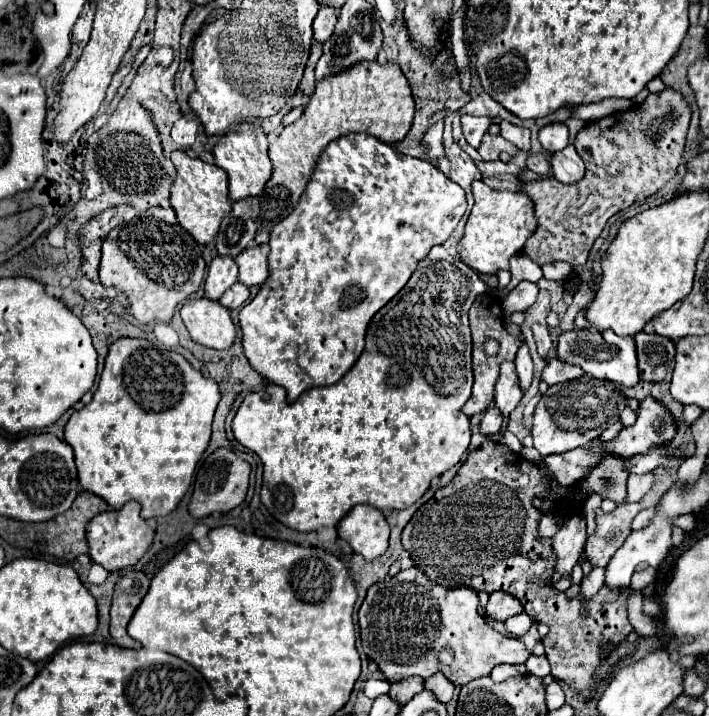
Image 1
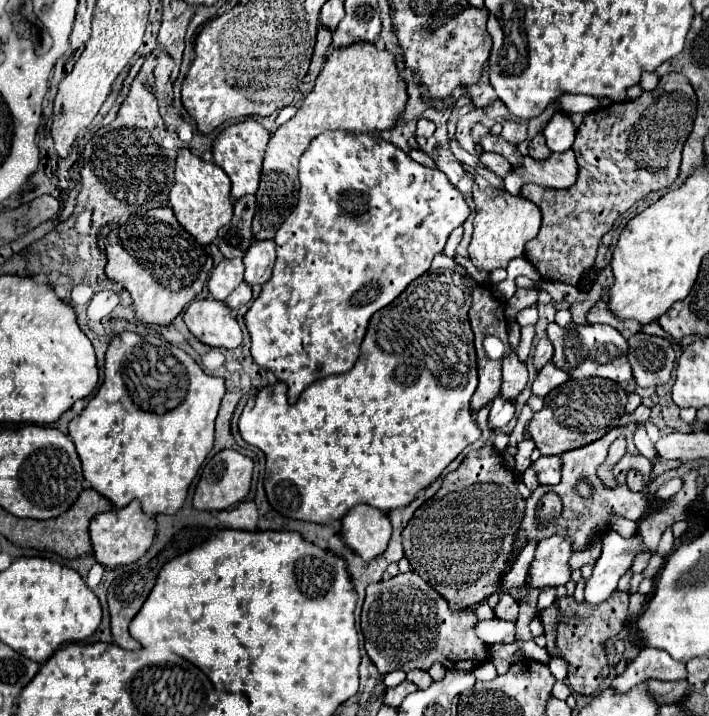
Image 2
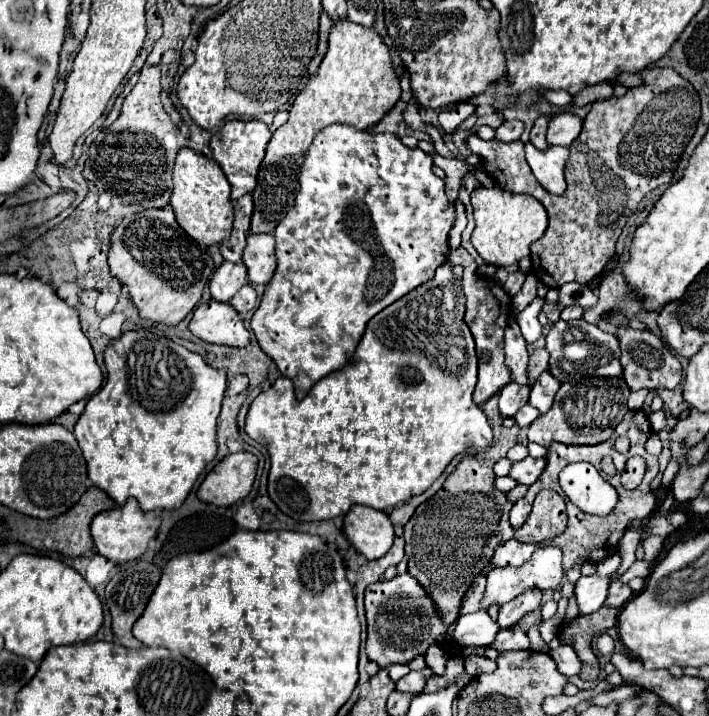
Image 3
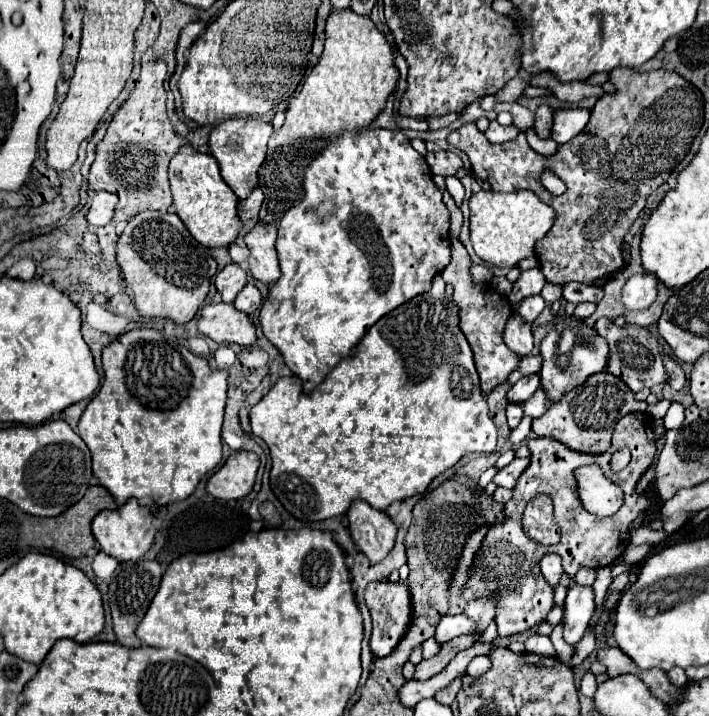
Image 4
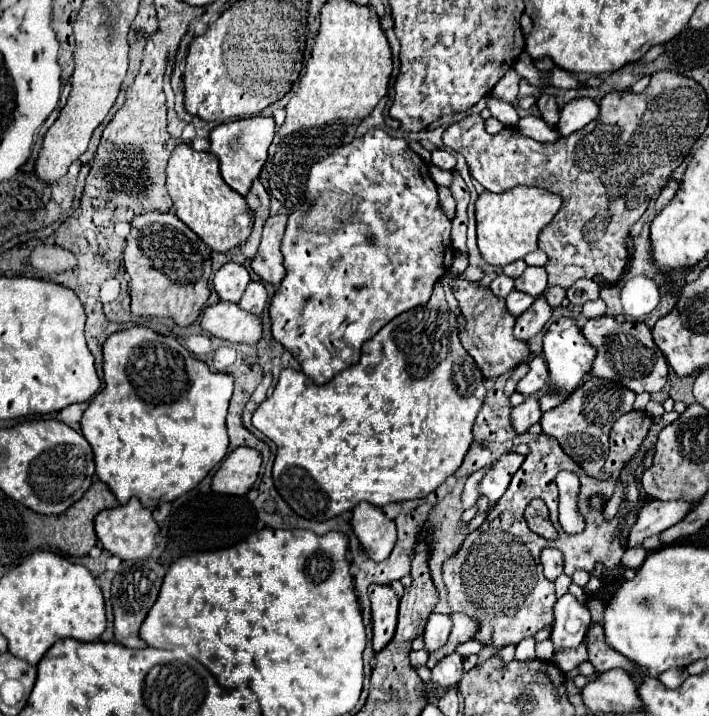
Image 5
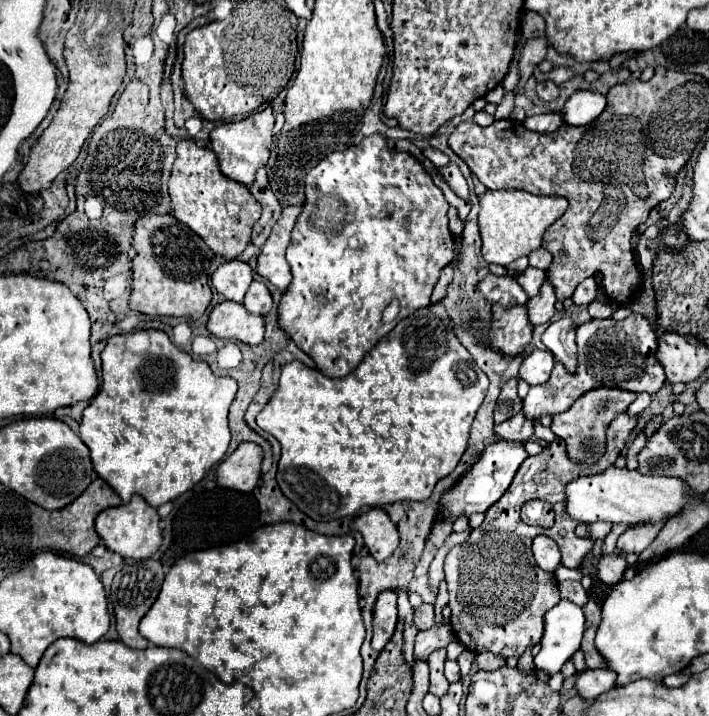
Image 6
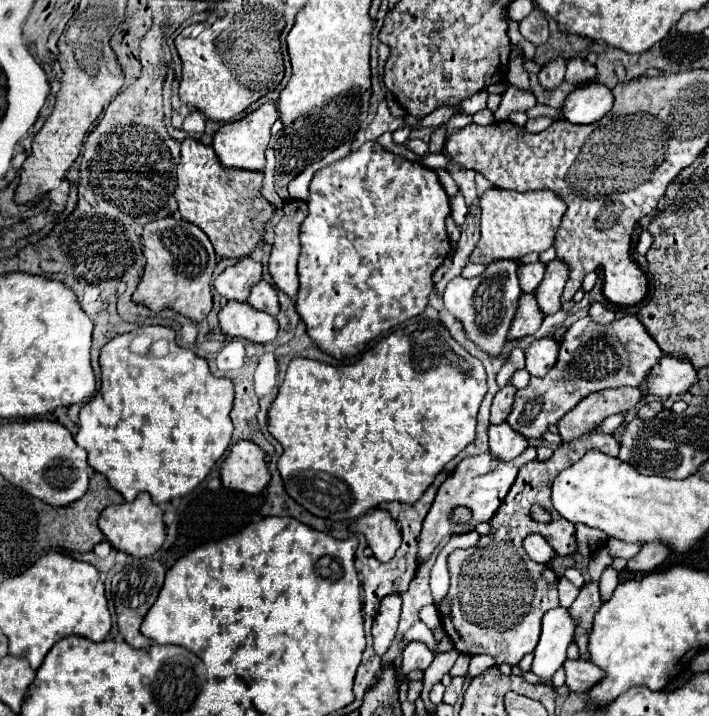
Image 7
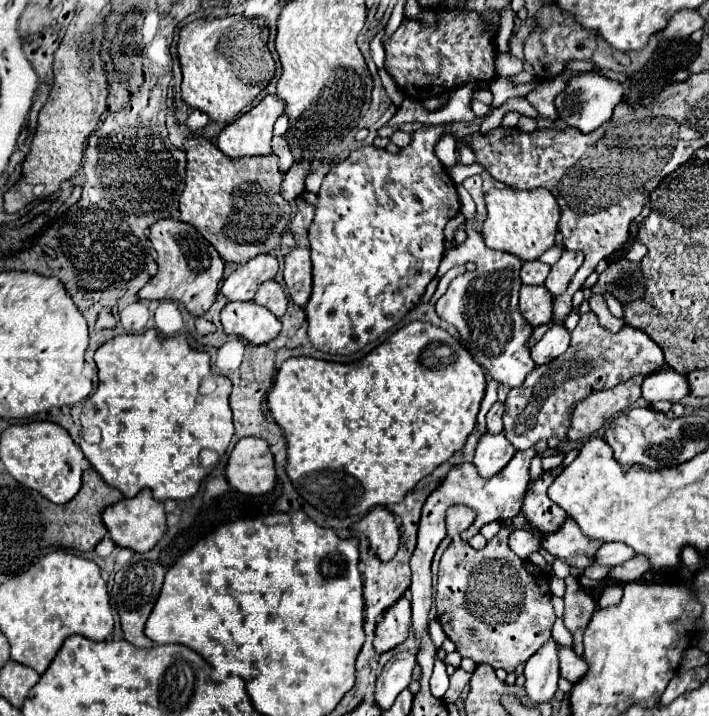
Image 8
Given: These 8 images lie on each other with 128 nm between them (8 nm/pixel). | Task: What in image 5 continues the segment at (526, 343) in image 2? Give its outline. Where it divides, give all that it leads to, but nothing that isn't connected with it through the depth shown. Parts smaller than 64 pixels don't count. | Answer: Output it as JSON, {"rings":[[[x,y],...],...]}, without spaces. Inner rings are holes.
{"rings":[[[512,290],[510,294],[508,294],[508,298],[506,298],[506,306],[508,306],[508,312],[510,314],[524,314],[530,306],[532,306],[532,302],[534,302],[536,298],[532,298],[532,296],[528,296],[528,294],[522,294],[522,292],[518,292],[518,290]]]}

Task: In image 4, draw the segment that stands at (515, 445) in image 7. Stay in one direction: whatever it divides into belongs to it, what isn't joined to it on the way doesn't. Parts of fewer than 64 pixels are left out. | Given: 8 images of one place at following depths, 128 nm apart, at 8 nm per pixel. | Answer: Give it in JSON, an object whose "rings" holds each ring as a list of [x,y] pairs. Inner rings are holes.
{"rings":[[[540,386],[540,388],[534,392],[534,396],[532,396],[530,400],[526,400],[522,406],[524,406],[524,414],[526,414],[526,416],[536,418],[536,416],[544,414],[544,412],[552,406],[552,400],[548,400],[544,388]]]}

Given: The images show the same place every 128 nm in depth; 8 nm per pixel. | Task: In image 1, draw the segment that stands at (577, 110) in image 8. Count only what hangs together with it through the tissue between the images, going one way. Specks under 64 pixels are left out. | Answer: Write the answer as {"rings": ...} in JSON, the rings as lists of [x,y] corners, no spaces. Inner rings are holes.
{"rings":[[[548,124],[538,132],[538,140],[544,150],[554,154],[568,146],[568,128],[566,124]]]}

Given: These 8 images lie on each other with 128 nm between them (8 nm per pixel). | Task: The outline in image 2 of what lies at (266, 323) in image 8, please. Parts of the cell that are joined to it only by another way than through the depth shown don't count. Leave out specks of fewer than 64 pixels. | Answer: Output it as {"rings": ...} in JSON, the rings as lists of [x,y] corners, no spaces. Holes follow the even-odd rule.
{"rings":[[[212,298],[194,300],[184,314],[184,322],[190,332],[208,346],[236,348],[242,342],[242,330],[224,302]]]}

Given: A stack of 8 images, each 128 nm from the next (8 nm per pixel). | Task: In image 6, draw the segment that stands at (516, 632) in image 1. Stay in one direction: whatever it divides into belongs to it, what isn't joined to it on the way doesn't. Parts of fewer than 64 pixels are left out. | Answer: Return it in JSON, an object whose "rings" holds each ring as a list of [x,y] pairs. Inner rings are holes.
{"rings":[[[438,624],[438,626],[432,626],[424,632],[418,632],[416,636],[416,644],[414,644],[414,658],[420,658],[420,660],[428,660],[428,656],[438,650],[438,648],[446,648],[452,640],[454,640],[454,632],[452,632],[452,626],[450,624]]]}

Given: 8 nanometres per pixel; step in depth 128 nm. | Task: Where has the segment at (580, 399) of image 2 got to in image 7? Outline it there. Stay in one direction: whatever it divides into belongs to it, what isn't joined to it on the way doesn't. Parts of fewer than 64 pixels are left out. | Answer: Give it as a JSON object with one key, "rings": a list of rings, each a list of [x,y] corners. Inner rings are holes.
{"rings":[[[616,388],[594,392],[580,400],[564,418],[558,422],[558,434],[564,442],[572,442],[580,438],[584,432],[594,430],[602,424],[604,418],[632,410],[642,400],[642,392],[638,388]]]}

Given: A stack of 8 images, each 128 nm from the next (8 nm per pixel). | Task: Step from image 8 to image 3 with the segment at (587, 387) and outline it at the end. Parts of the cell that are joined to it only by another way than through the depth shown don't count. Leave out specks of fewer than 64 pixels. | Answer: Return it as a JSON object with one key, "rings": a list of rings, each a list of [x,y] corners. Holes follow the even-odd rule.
{"rings":[[[618,328],[620,350],[622,350],[622,366],[624,366],[624,380],[630,390],[658,390],[658,388],[676,388],[682,380],[682,364],[670,352],[670,348],[650,330],[634,330],[634,328]]]}

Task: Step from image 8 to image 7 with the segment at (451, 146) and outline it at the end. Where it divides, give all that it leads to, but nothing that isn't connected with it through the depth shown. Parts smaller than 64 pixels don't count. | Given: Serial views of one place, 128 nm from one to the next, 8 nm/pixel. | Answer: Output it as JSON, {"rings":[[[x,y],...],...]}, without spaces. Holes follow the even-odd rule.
{"rings":[[[438,126],[438,128],[432,132],[430,140],[432,140],[430,152],[434,152],[434,154],[440,154],[440,152],[444,150],[444,144],[446,144],[446,126]]]}

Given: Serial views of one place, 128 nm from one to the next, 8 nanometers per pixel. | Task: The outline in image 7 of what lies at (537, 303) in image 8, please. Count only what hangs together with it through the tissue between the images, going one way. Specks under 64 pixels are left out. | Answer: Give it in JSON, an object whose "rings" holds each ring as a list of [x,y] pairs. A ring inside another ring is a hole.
{"rings":[[[522,294],[514,320],[508,330],[508,340],[520,340],[524,336],[534,334],[540,328],[542,320],[544,320],[544,314],[540,314],[540,310],[536,310],[534,294]]]}

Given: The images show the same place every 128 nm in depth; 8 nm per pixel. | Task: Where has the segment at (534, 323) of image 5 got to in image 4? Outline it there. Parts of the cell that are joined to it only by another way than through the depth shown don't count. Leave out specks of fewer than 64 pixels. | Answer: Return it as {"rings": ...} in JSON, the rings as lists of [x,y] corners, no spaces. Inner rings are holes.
{"rings":[[[508,318],[504,326],[504,344],[518,356],[528,356],[532,352],[532,326],[524,326],[524,320]]]}

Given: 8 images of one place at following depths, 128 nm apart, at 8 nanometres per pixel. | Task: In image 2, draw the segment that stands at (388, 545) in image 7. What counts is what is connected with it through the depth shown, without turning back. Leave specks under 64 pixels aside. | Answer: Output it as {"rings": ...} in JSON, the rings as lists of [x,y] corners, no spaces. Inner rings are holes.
{"rings":[[[368,504],[354,506],[342,518],[344,542],[366,562],[380,556],[386,550],[390,534],[392,534],[392,524],[388,516]]]}

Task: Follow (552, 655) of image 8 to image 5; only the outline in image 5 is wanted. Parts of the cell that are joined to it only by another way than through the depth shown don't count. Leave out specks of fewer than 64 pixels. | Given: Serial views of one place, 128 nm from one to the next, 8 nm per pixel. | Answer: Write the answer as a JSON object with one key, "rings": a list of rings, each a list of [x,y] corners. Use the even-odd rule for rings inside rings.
{"rings":[[[564,594],[562,598],[558,598],[554,606],[554,624],[552,624],[554,648],[558,650],[580,646],[590,624],[592,618],[586,604],[578,602],[572,594]]]}

